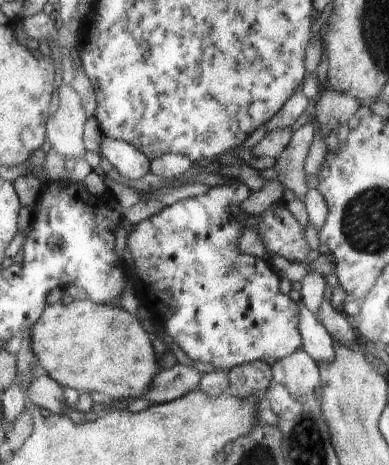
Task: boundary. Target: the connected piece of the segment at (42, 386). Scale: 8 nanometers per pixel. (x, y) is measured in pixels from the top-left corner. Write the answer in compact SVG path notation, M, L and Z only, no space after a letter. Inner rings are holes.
M38 371L28 393L28 402L32 401L41 408L46 408L52 415L62 416L68 411L62 387L47 374Z

